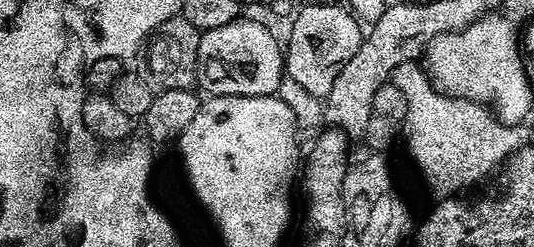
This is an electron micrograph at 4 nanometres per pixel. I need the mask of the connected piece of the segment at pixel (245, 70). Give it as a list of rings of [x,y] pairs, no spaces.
[[[239,16],[232,22],[226,23],[218,28],[210,28],[203,31],[198,44],[198,86],[205,95],[215,96],[218,94],[242,94],[251,92],[253,94],[276,94],[279,91],[280,77],[286,74],[286,54],[282,49],[282,42],[272,35],[268,26],[255,22],[252,18]]]

